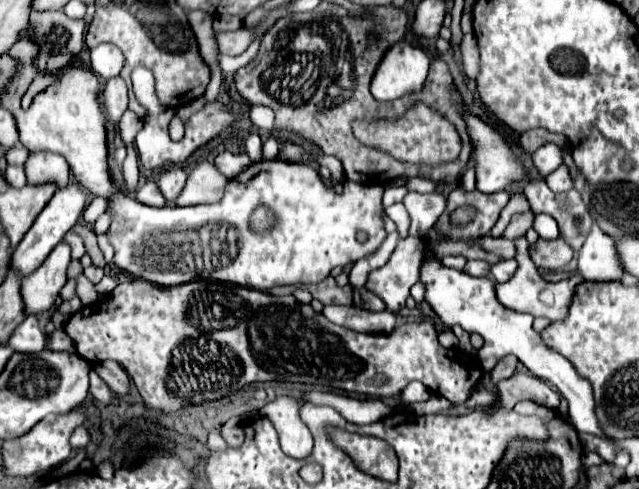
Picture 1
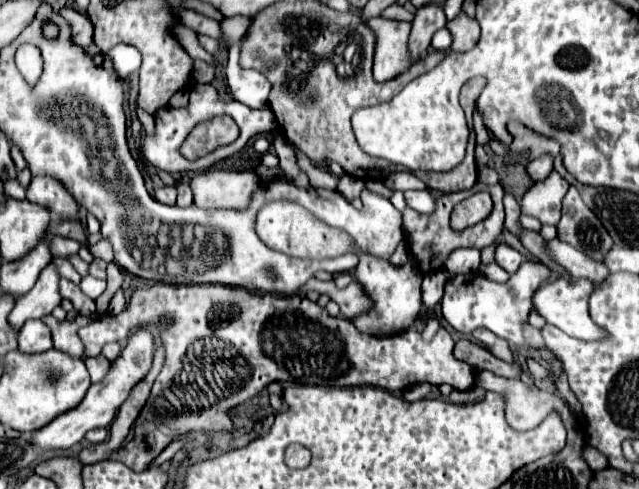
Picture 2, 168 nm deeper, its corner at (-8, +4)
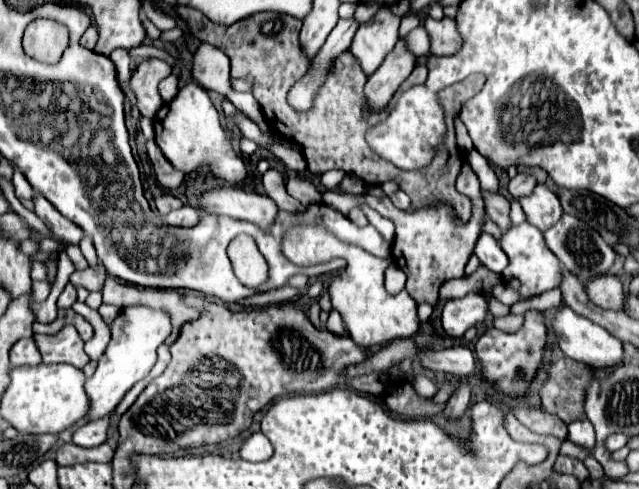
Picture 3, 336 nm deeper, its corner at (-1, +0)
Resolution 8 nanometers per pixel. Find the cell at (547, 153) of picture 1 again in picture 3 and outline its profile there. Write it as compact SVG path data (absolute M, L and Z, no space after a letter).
M518 173L516 177L510 179L510 183L508 183L508 191L510 191L510 195L512 195L514 199L518 199L518 197L524 197L524 195L530 195L530 193L534 191L536 183L538 183L538 181L536 181L534 175Z

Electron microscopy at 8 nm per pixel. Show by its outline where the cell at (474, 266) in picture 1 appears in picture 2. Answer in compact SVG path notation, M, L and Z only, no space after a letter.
M491 263L491 265L481 265L479 271L491 279L491 281L499 281L499 283L505 283L509 279L509 273L505 273L497 263Z

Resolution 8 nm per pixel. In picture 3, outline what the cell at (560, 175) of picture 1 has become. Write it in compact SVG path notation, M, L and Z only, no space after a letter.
M538 183L532 195L520 197L518 201L526 213L528 223L536 225L540 231L546 231L548 227L552 227L562 215L560 199L544 183Z

